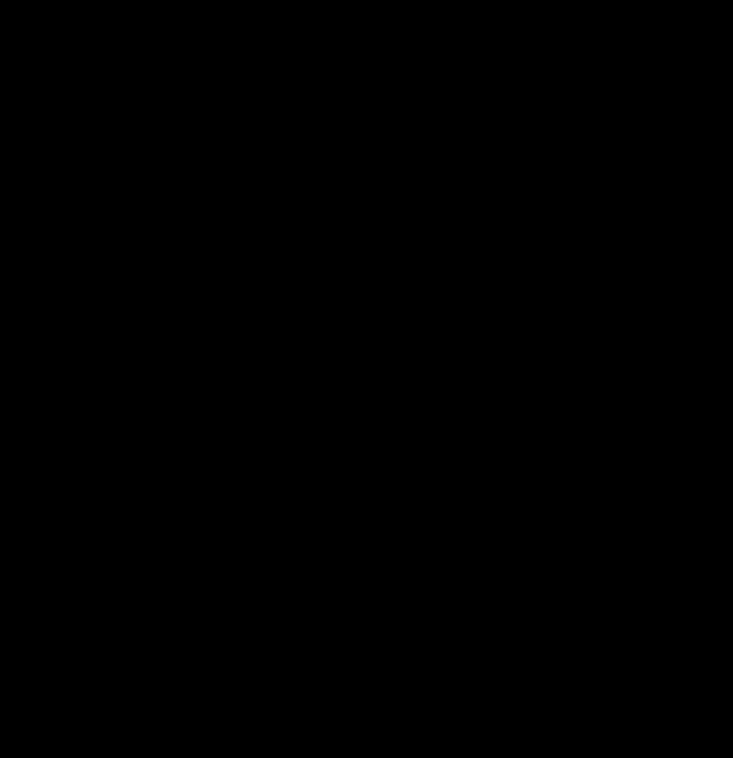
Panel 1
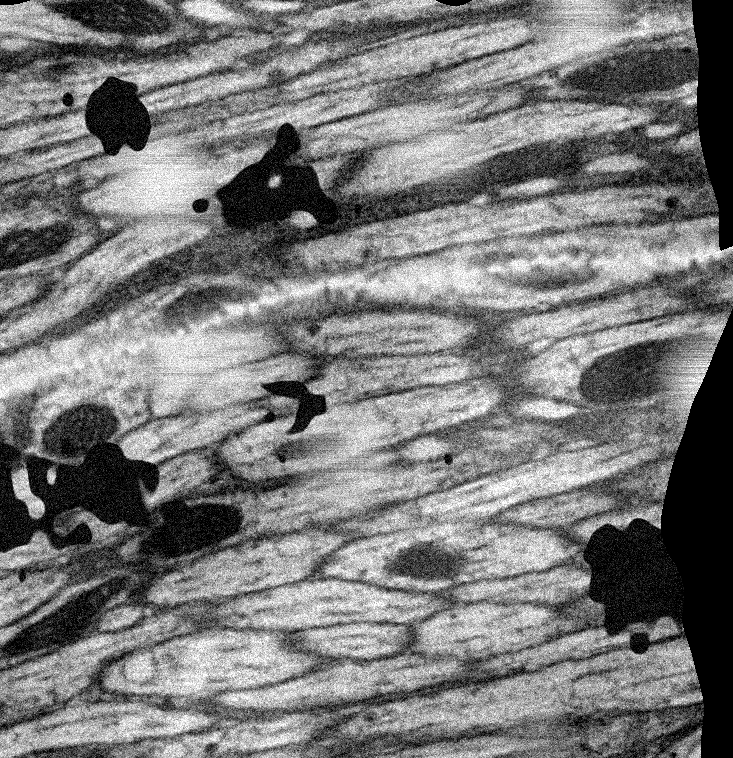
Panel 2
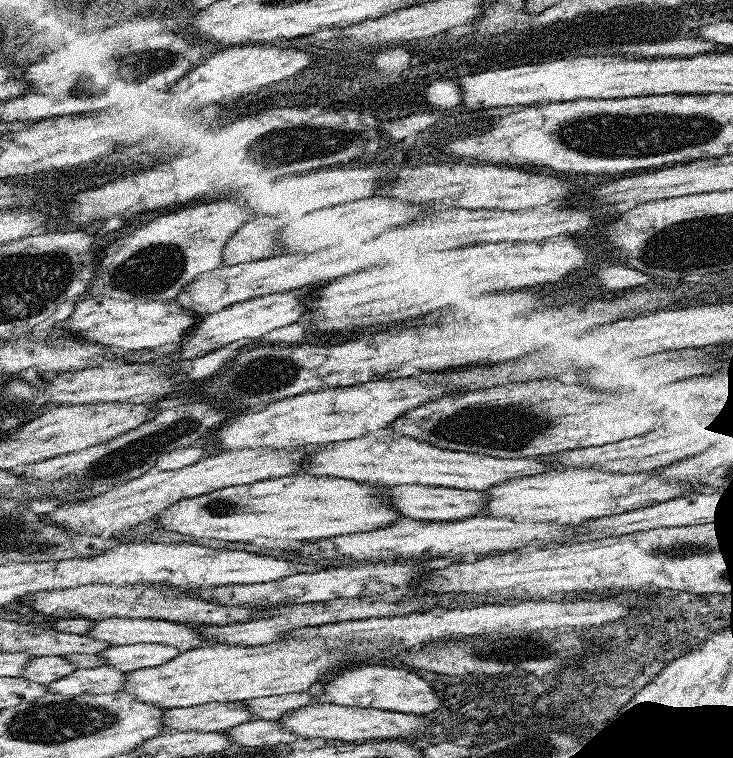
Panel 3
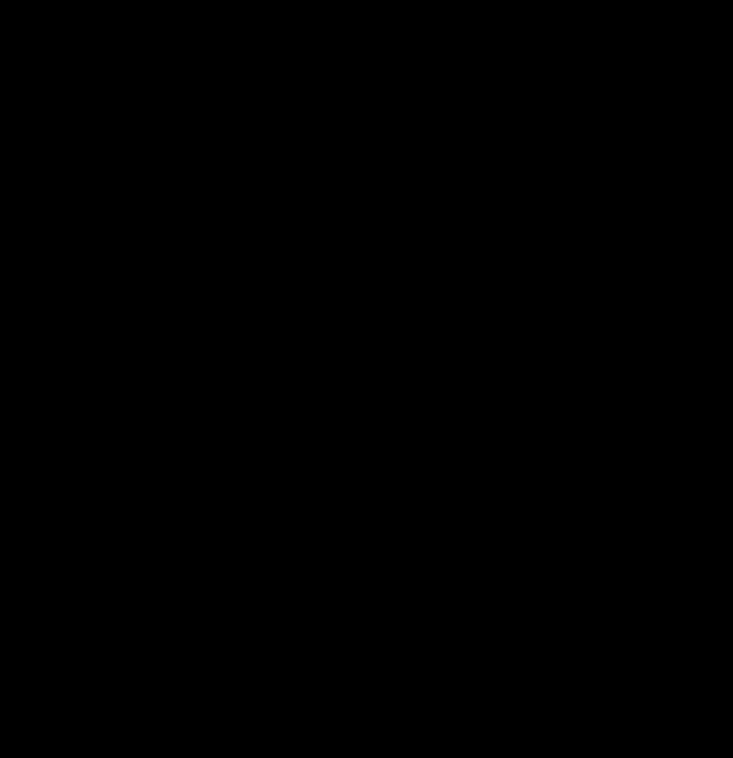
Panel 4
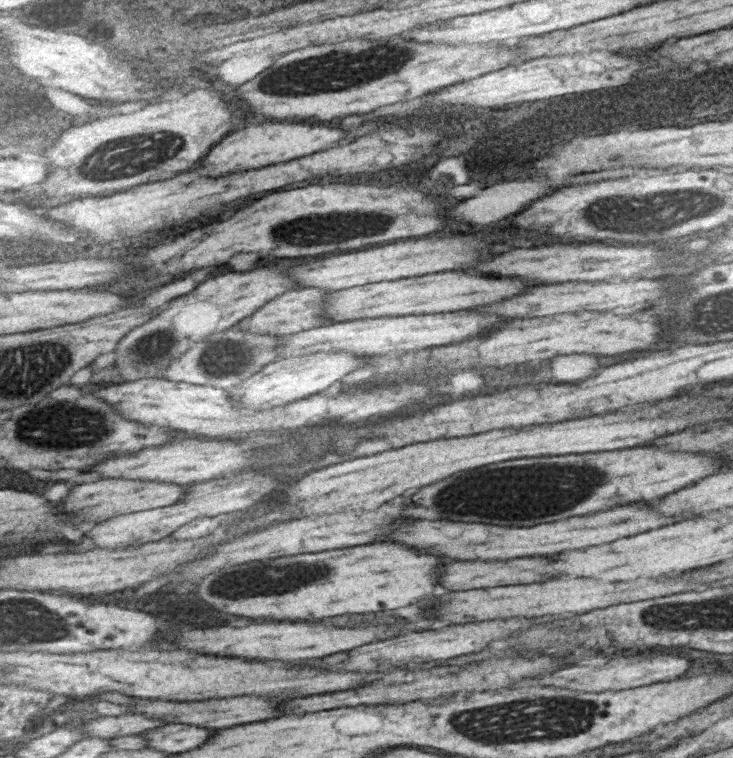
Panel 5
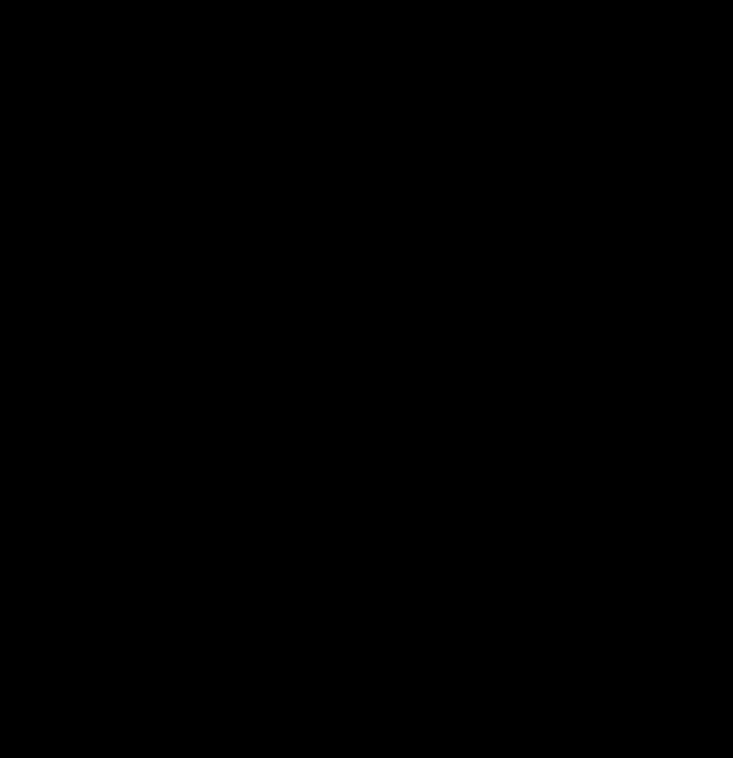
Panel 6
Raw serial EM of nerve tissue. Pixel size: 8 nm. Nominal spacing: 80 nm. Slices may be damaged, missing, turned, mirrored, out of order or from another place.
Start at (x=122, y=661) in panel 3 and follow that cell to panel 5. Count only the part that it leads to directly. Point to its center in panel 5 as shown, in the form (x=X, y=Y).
(x=179, y=738)

